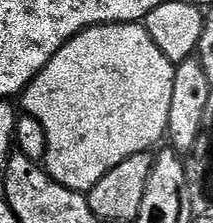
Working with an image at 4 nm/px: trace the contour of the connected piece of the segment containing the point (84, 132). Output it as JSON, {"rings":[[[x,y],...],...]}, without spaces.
{"rings":[[[113,22],[107,26],[93,26],[77,34],[70,42],[65,42],[60,48],[60,52],[56,52],[56,56],[52,56],[52,60],[48,60],[46,67],[28,83],[26,89],[20,95],[20,103],[22,102],[24,108],[22,110],[27,115],[35,117],[43,125],[43,132],[46,134],[47,142],[47,148],[44,151],[44,157],[46,157],[44,169],[46,173],[68,188],[89,192],[103,176],[108,172],[112,172],[112,168],[116,168],[116,164],[128,160],[128,156],[136,156],[137,154],[153,151],[159,145],[157,142],[161,138],[163,141],[167,137],[168,112],[172,108],[174,67],[175,63],[170,62],[168,56],[164,56],[164,52],[160,52],[160,48],[156,48],[152,36],[148,36],[145,25],[137,22]]]}

